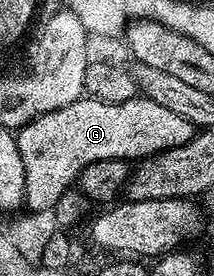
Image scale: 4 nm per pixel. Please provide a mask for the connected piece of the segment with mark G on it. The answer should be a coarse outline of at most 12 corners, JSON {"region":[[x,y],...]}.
{"region":[[141,95],[79,99],[16,133],[25,208],[53,209],[84,167],[134,163],[196,127]]}

